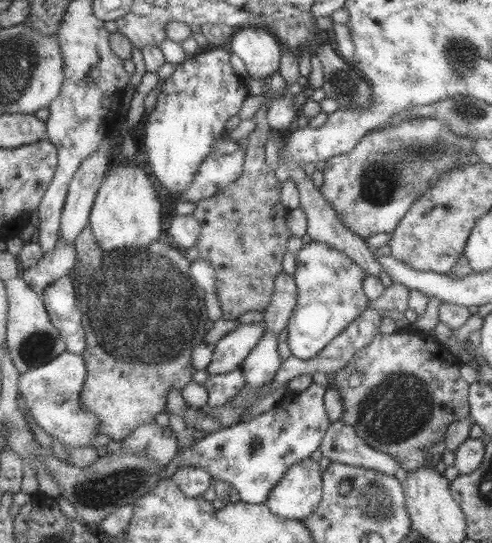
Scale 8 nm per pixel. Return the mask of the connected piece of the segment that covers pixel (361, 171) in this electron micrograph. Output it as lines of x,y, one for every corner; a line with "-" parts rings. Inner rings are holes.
411,117
394,125
373,129
354,144
354,149
343,155
335,155
325,161
321,170
323,184
319,188
325,202
333,208
341,224
355,232
359,238
367,240
379,232
389,233
399,225
403,215
411,207
411,201
421,197
423,191
429,189
441,174
457,165
457,161
465,160
464,153
472,153
472,140
467,136
459,136
448,129
443,121
429,117

